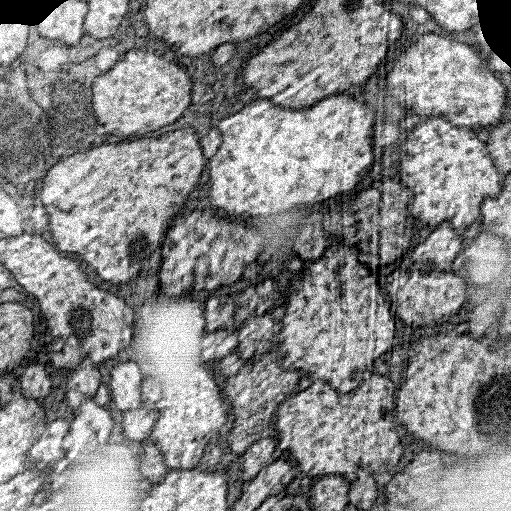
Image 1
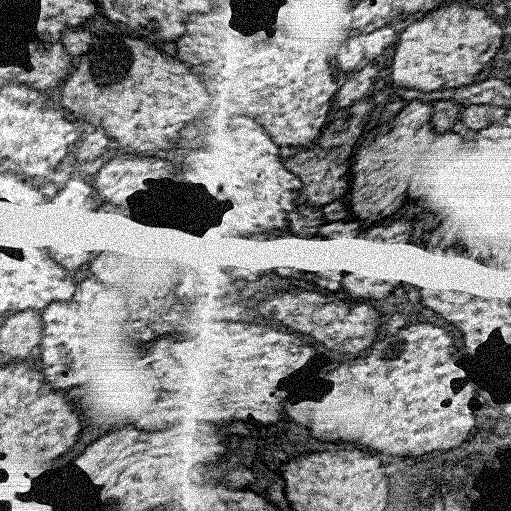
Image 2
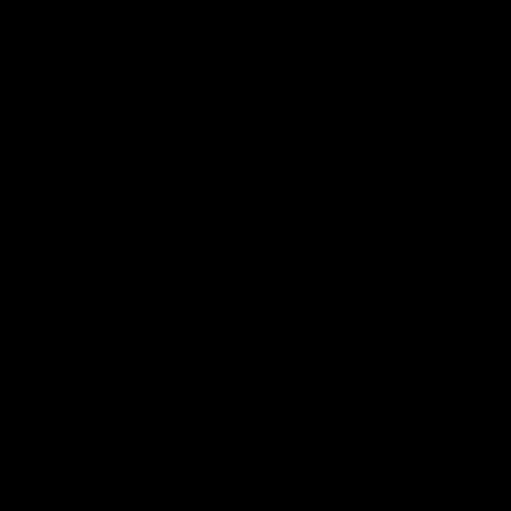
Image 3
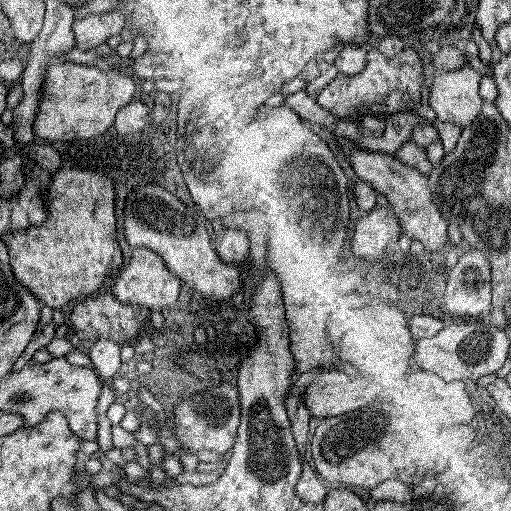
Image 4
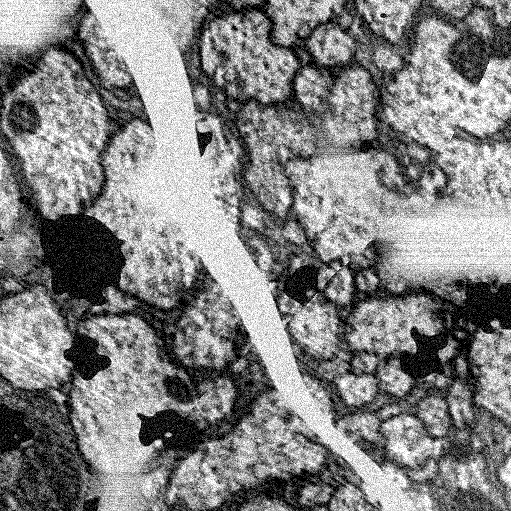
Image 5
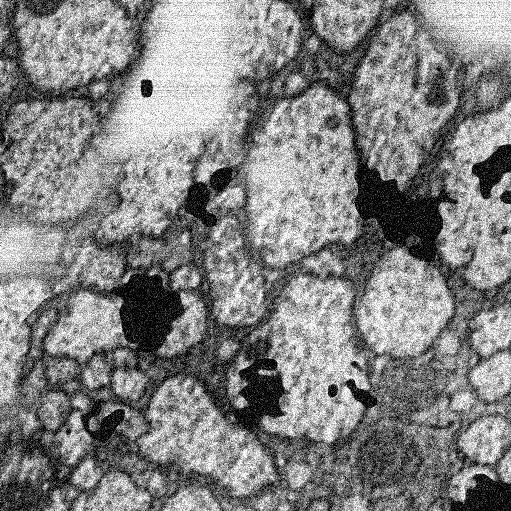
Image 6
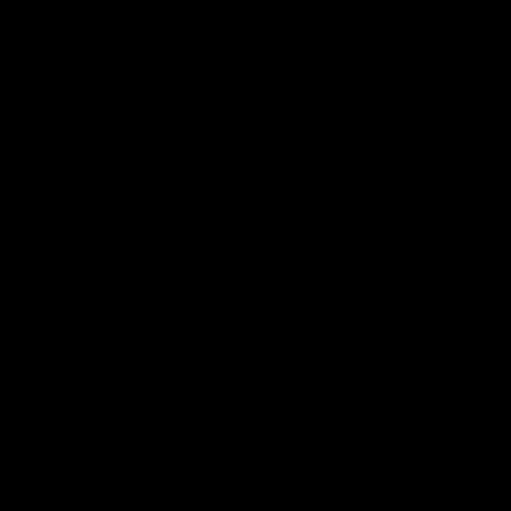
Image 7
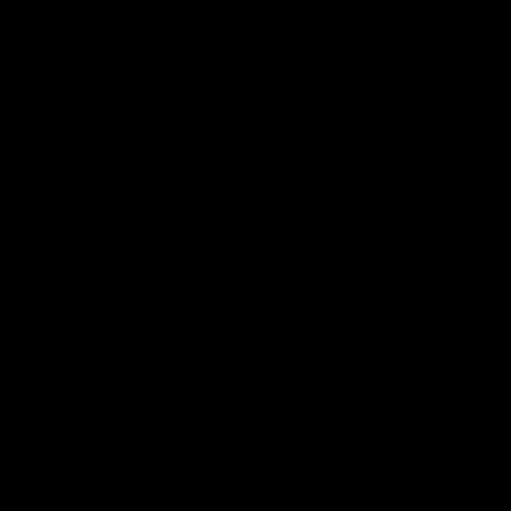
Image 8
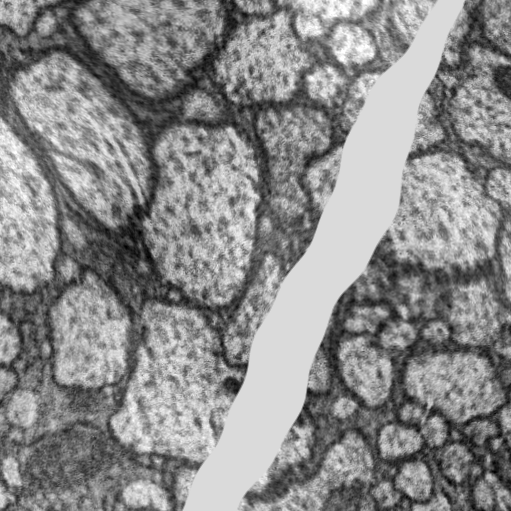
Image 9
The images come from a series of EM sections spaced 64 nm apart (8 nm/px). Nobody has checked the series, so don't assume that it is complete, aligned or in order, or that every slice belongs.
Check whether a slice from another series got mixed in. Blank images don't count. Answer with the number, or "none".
4

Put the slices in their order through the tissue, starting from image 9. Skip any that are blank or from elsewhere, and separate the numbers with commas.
9, 1, 2, 5, 6

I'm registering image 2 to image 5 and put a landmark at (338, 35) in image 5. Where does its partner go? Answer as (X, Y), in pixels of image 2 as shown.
(62, 198)

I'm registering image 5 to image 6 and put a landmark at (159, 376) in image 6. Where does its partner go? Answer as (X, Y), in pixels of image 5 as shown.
(326, 379)

